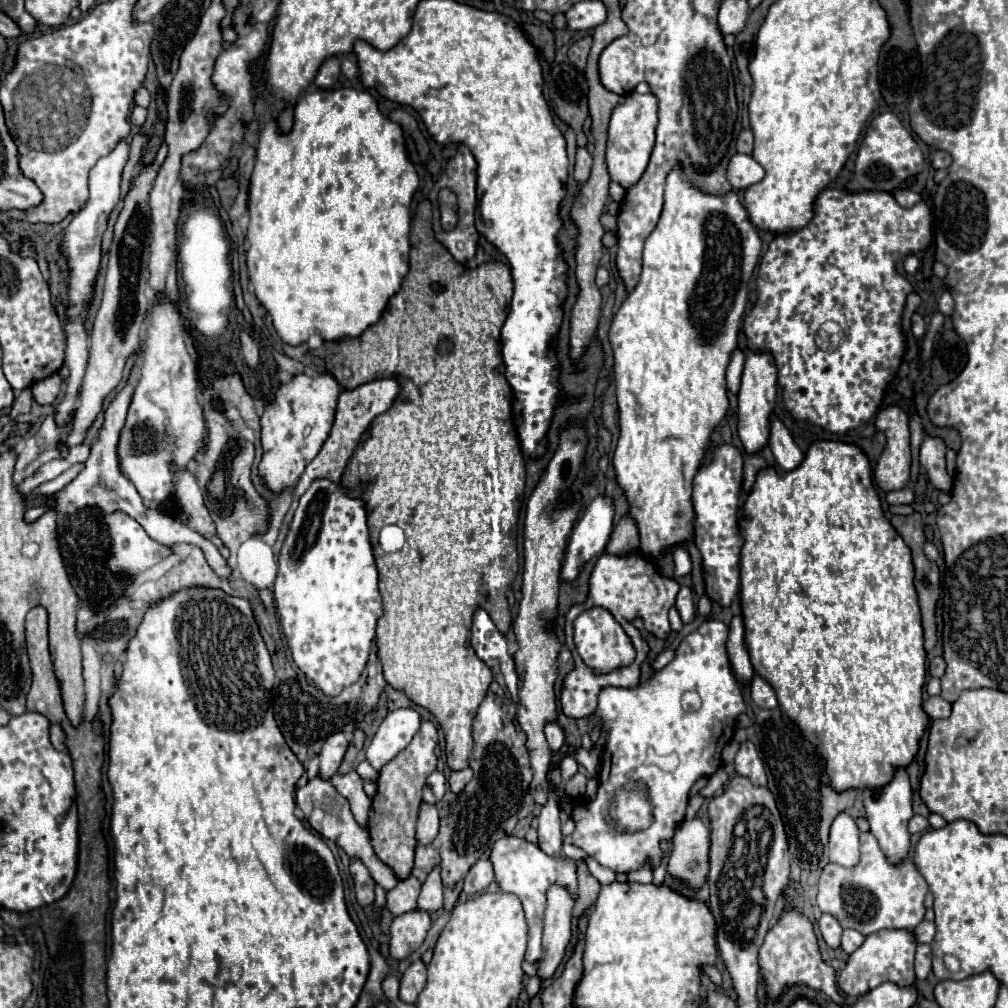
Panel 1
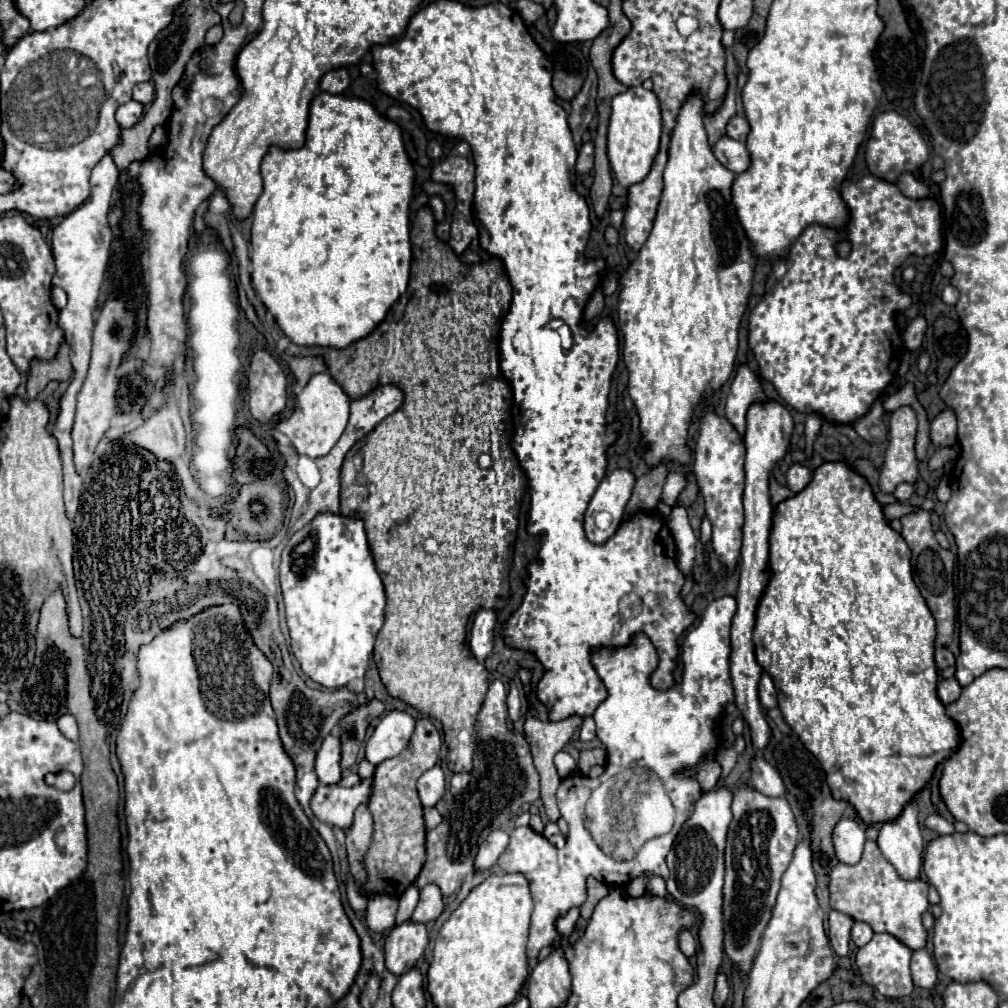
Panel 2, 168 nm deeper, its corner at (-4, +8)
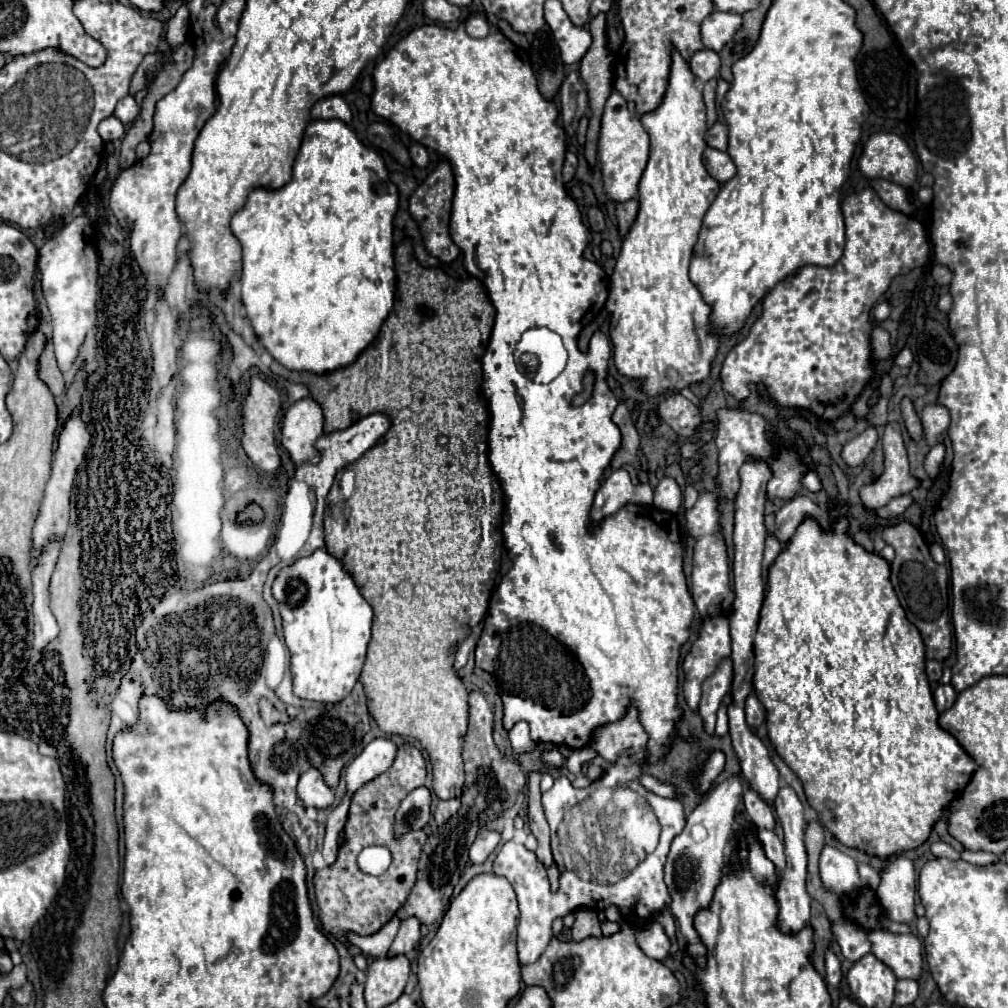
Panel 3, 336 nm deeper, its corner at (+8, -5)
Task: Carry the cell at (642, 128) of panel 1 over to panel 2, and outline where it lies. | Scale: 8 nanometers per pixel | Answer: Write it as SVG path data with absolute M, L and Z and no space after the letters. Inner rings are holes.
M633 86L623 94L617 94L611 102L611 120L609 120L609 144L607 154L615 174L615 180L629 188L631 184L641 182L653 164L653 158L659 150L661 136L661 108L659 98L653 90L645 90L643 86Z

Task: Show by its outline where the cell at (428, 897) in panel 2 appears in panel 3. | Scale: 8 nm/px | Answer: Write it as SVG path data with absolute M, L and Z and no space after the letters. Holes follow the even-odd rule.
M409 917L401 923L397 937L393 939L393 945L389 947L387 957L397 957L397 955L405 955L409 953L421 939L421 925L415 917Z

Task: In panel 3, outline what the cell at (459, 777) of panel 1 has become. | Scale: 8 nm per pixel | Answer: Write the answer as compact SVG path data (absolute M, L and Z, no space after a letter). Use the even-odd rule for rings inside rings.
M451 799L451 801L439 801L437 809L435 809L435 821L437 825L443 825L453 813L457 813L457 809L461 807L459 799Z

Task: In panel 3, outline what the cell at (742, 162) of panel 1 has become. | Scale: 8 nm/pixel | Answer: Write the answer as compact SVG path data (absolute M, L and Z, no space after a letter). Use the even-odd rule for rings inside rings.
M707 147L703 157L705 157L705 167L715 181L727 183L735 175L735 165L727 153L713 149L713 147Z

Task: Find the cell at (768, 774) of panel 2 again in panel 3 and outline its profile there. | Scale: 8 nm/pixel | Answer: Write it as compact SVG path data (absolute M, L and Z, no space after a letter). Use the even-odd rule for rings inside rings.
M747 791L743 795L743 801L745 801L745 811L747 815L751 817L751 821L761 827L761 829L775 829L775 813L773 809L761 801L761 797L755 793L755 791Z

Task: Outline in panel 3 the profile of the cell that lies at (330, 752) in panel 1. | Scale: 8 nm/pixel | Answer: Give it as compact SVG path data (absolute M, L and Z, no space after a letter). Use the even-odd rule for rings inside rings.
M309 767L297 785L297 797L303 801L305 807L327 809L333 805L333 791L323 781L321 773L315 767Z

